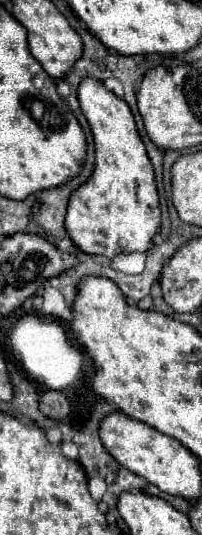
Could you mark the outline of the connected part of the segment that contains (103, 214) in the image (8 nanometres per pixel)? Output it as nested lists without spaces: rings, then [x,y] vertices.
[[[84,78],[80,88],[78,88],[78,98],[82,112],[92,128],[94,142],[96,142],[96,168],[94,176],[80,186],[72,196],[68,204],[68,214],[66,214],[66,230],[74,244],[90,256],[104,256],[104,258],[116,258],[118,254],[128,254],[128,252],[148,252],[154,236],[160,234],[162,228],[162,214],[160,214],[160,200],[158,200],[158,190],[156,190],[156,178],[154,178],[154,166],[148,160],[144,142],[138,134],[134,116],[130,106],[112,94],[110,90],[104,88],[102,82],[94,78]]]

